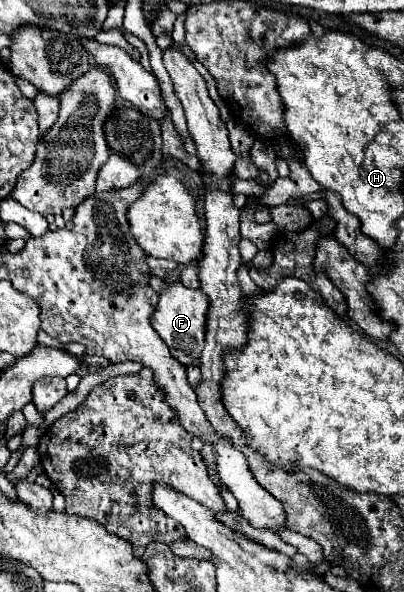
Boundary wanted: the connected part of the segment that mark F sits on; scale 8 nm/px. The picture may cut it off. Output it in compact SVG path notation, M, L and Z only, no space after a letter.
M171 283L159 295L159 307L153 313L153 327L167 343L171 355L183 365L199 365L199 355L205 345L205 321L209 299L199 289L189 289L183 283Z

